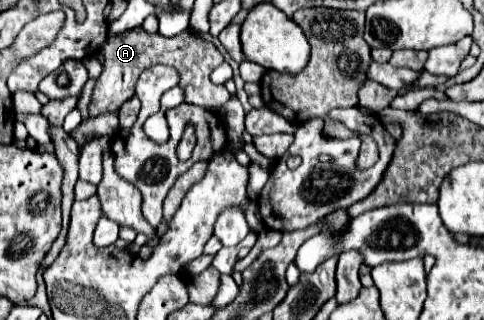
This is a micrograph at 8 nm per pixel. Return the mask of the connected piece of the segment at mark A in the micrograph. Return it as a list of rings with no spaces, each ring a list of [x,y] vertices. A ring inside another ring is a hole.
[[[134,27],[122,33],[110,33],[108,39],[100,47],[100,55],[104,57],[104,69],[102,75],[96,79],[94,95],[88,105],[90,115],[100,115],[104,111],[118,111],[120,105],[134,97],[134,85],[140,77],[140,73],[150,65],[170,65],[180,75],[180,89],[184,91],[184,97],[190,99],[192,105],[218,111],[228,99],[230,93],[224,85],[216,85],[210,81],[210,73],[214,67],[218,67],[224,57],[214,47],[214,43],[198,37],[194,31],[184,29],[182,33],[174,37],[164,37],[160,33],[148,33],[144,27]]]

